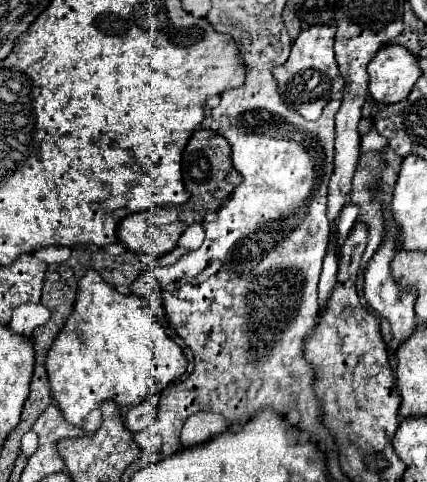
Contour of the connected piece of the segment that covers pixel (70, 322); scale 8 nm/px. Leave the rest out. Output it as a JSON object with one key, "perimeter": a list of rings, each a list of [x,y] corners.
{"perimeter":[[[86,270],[78,280],[78,292],[74,300],[74,310],[68,316],[64,328],[54,338],[54,344],[46,356],[46,370],[50,380],[50,392],[62,410],[62,416],[88,432],[96,432],[101,424],[100,402],[114,400],[120,406],[134,406],[142,402],[148,394],[164,390],[170,382],[186,372],[186,358],[180,346],[174,344],[164,332],[164,328],[154,320],[147,301],[134,294],[120,294],[96,270]]]}

